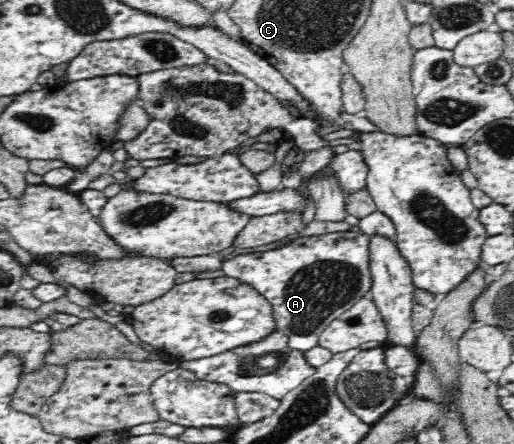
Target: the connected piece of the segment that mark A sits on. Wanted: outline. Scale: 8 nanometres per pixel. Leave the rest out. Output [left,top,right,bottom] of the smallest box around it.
[221,231,371,351]

